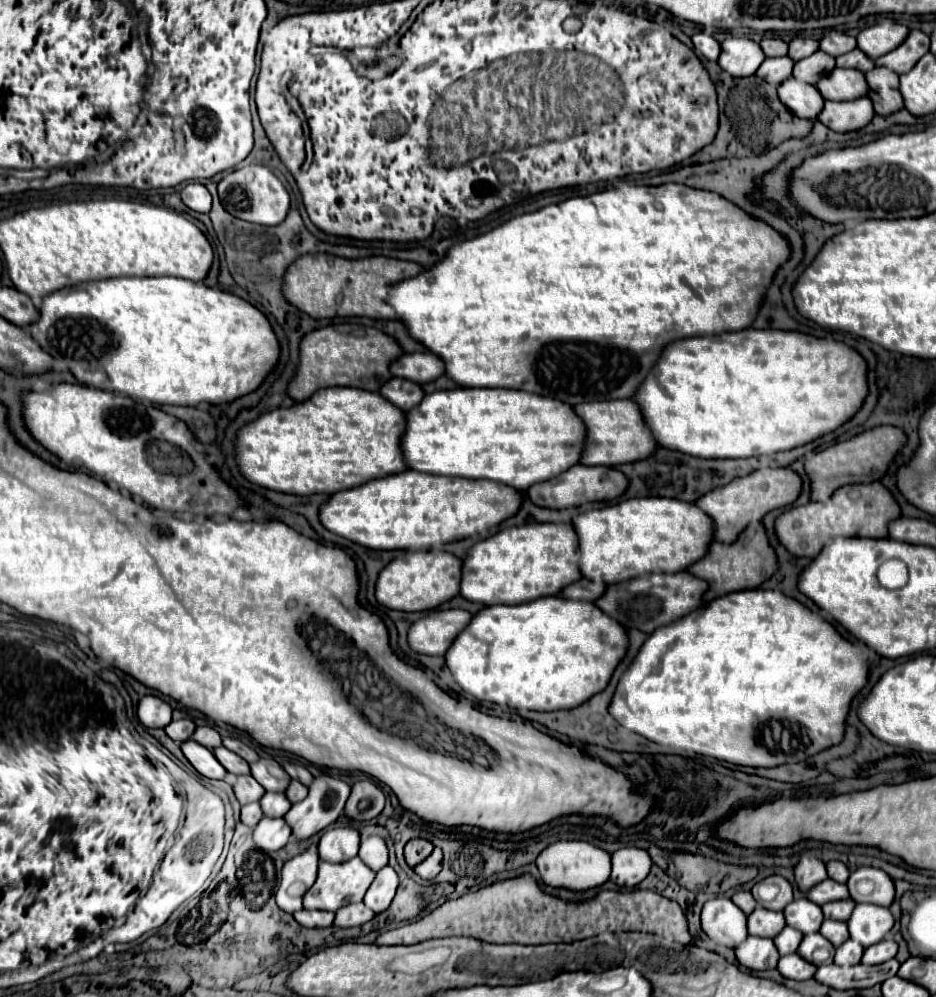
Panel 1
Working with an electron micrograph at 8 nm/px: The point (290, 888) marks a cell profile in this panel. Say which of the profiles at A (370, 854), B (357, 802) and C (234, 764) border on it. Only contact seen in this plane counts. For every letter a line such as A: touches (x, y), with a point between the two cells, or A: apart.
A: apart
B: apart
C: apart

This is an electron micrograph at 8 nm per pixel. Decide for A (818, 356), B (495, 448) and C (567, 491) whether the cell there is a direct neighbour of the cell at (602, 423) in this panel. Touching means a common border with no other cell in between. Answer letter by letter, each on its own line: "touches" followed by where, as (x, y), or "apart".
A: touches (646, 422)
B: touches (586, 431)
C: touches (598, 465)

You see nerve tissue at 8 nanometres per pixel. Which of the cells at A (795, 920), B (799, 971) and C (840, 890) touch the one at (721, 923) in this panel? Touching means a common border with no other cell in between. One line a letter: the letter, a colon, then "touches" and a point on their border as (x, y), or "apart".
A: apart
B: apart
C: apart

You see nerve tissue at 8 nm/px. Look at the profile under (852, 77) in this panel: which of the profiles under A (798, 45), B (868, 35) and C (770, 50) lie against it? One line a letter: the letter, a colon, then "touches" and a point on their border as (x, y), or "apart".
A: apart
B: apart
C: apart

